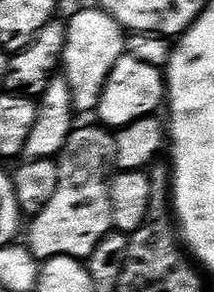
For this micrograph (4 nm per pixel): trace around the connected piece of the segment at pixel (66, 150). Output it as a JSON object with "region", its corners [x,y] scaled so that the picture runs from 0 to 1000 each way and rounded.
{"region":[[[458,425],[383,428],[332,445],[266,541],[266,654],[248,654],[248,682],[229,682],[229,695],[210,695],[210,709],[192,709],[192,723],[140,747],[145,788],[117,825],[145,870],[182,884],[187,897],[252,880],[425,880],[453,832],[472,832],[472,818],[491,818],[491,805],[528,784],[500,565],[509,579],[528,551],[537,476]]]}

